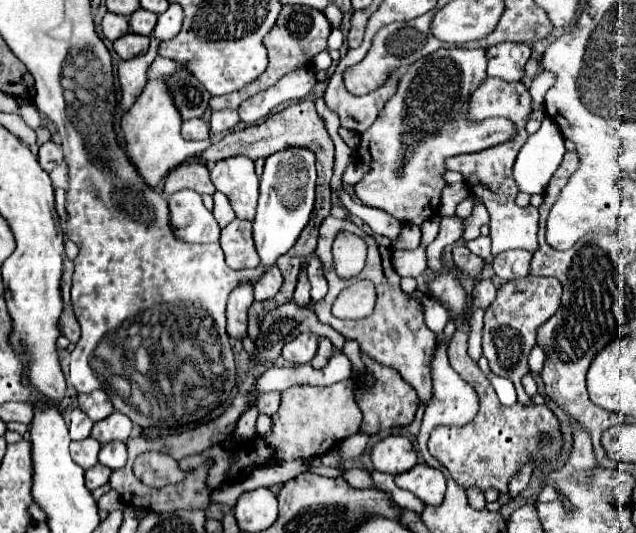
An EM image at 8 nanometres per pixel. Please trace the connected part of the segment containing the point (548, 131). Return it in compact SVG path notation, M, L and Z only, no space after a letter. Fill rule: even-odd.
M545 116L541 128L529 136L519 150L513 166L513 176L521 192L541 194L565 154L565 138L559 126Z

